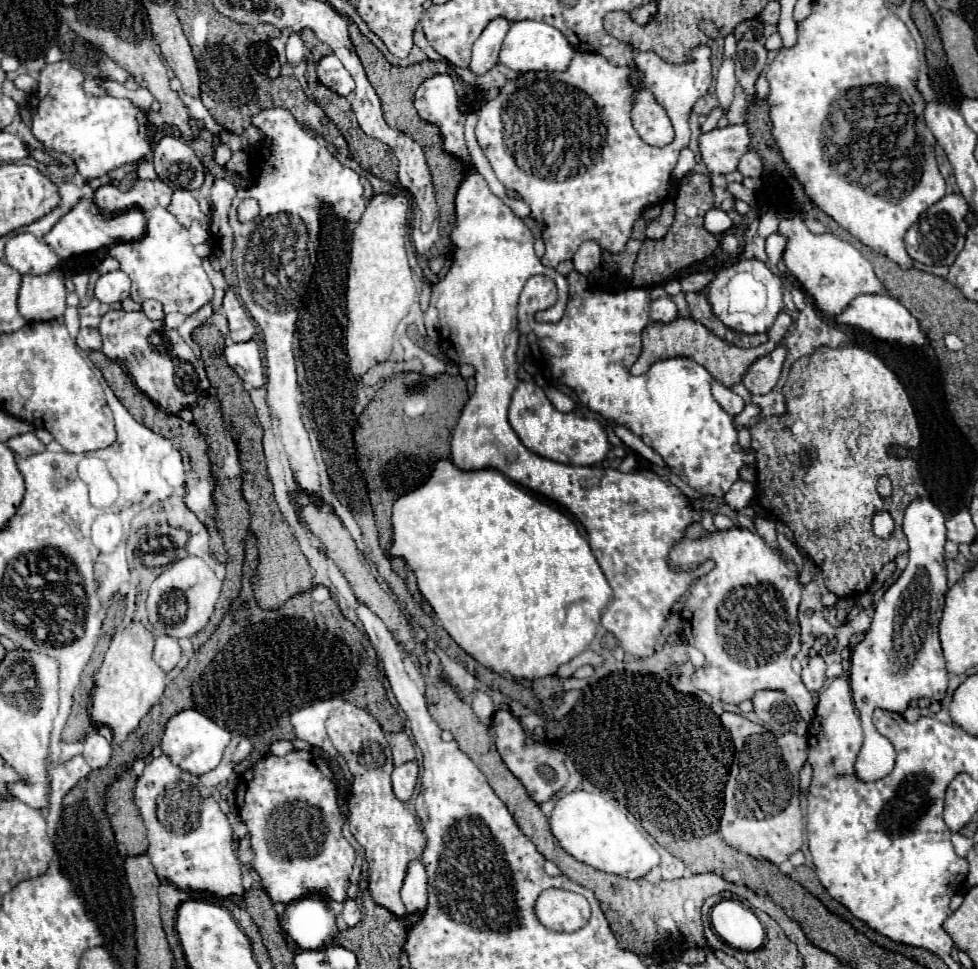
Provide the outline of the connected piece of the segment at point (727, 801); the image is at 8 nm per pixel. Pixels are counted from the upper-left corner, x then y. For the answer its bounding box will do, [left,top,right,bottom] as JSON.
[720,712,808,864]

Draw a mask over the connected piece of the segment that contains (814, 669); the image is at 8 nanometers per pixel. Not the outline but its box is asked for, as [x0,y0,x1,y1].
[802,654,826,690]

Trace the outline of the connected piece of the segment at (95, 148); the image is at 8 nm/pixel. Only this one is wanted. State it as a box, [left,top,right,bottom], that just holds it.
[32,62,150,180]

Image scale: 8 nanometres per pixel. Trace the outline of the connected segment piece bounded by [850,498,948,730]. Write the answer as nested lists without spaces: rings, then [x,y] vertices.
[[[918,498],[906,508],[902,528],[910,544],[908,566],[904,568],[900,578],[884,592],[882,600],[876,604],[872,626],[866,632],[864,640],[852,652],[850,688],[852,688],[854,704],[860,710],[860,720],[864,730],[872,726],[872,712],[876,708],[902,714],[908,708],[908,702],[906,702],[908,698],[916,700],[920,696],[928,696],[940,702],[946,696],[946,688],[948,688],[948,670],[946,670],[946,662],[944,662],[940,640],[938,640],[938,622],[942,618],[944,594],[948,590],[946,564],[944,564],[944,542],[946,542],[944,514],[928,498]]]

